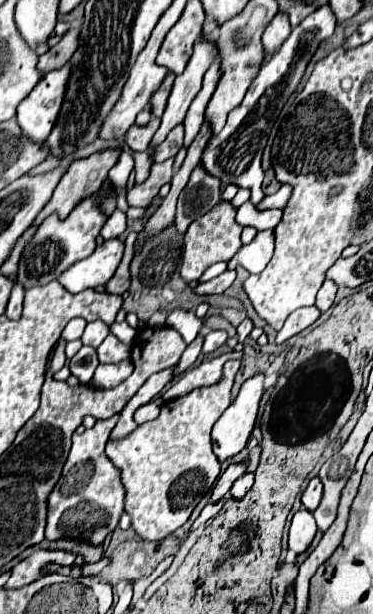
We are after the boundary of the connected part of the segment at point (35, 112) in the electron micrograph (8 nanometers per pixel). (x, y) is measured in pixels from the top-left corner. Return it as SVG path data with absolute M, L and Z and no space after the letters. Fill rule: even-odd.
M71 64L51 70L17 106L17 122L31 140L43 142L47 134L51 134L59 116L59 106L63 104L63 92L67 90L69 72Z

